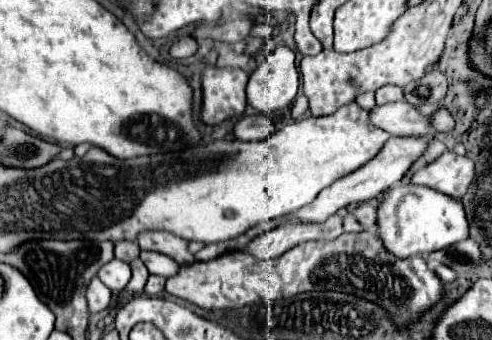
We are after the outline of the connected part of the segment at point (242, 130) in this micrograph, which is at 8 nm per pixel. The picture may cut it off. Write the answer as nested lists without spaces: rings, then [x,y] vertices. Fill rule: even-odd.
[[[244,115],[236,125],[234,125],[234,135],[240,141],[264,141],[276,131],[274,123],[266,115]]]

